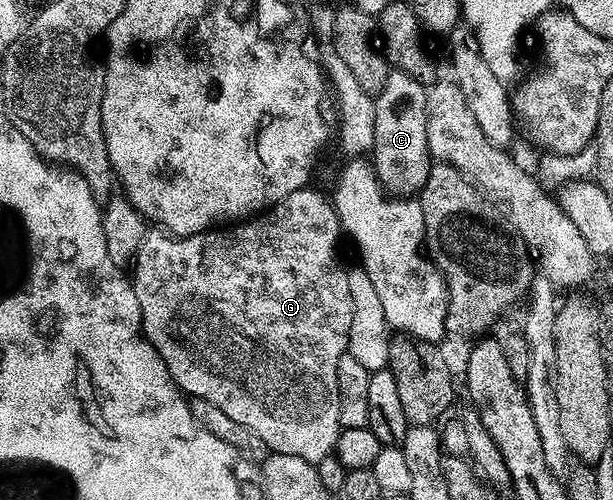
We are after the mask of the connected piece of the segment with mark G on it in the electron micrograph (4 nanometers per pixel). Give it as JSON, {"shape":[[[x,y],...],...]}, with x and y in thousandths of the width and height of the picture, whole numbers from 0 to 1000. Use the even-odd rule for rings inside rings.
{"shape":[[[512,374],[489,382],[476,382],[470,398],[442,414],[393,446],[374,454],[351,454],[333,466],[312,474],[285,474],[282,466],[263,456],[240,456],[235,478],[225,496],[225,508],[217,518],[215,560],[222,582],[222,600],[228,604],[232,632],[232,666],[254,694],[261,718],[274,734],[281,758],[290,768],[299,788],[310,794],[339,798],[351,814],[359,814],[365,830],[385,838],[405,862],[418,862],[424,878],[450,906],[483,910],[498,922],[519,924],[522,918],[545,906],[545,890],[551,868],[558,864],[555,846],[555,764],[548,760],[548,726],[555,726],[555,710],[568,704],[564,672],[574,662],[574,574],[569,544],[551,524],[551,474],[555,452],[545,420],[543,400],[525,386],[517,386]]]}

